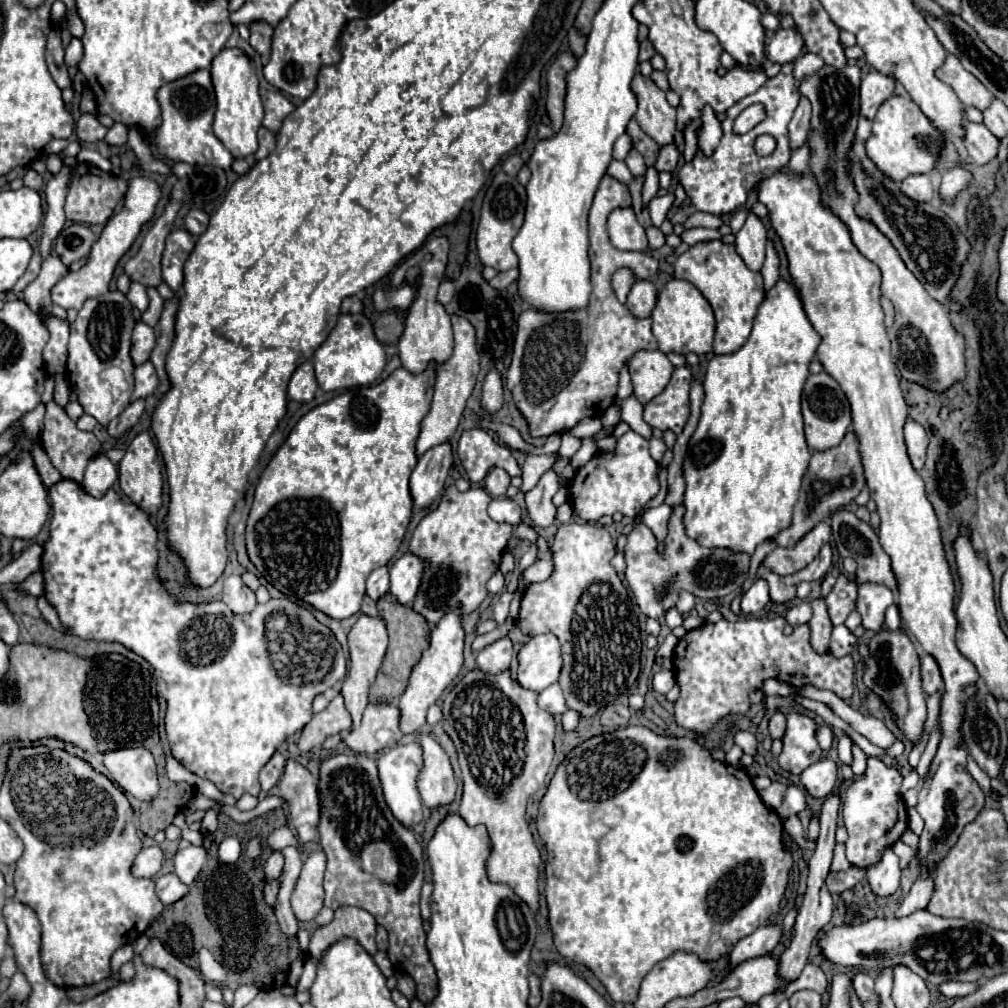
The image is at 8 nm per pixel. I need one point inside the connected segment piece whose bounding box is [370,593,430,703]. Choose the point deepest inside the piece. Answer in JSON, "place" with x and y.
{"place":[409,634]}

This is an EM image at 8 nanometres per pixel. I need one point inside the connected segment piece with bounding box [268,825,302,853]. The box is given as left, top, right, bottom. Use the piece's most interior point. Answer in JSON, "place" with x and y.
{"place":[284,837]}

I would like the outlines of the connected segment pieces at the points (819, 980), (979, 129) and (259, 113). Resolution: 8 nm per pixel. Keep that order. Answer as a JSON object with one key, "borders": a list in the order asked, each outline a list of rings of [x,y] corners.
{"borders":[[[[807,963],[804,967],[802,973],[799,978],[792,983],[792,987],[788,989],[788,993],[786,993],[786,997],[788,995],[792,995],[794,991],[798,991],[798,989],[816,989],[818,993],[824,993],[826,991],[826,987],[828,987],[828,981],[826,981],[826,977],[824,977],[824,973],[822,973],[822,969],[820,967]]],[[[966,121],[966,137],[964,137],[962,145],[964,145],[968,157],[976,165],[986,165],[998,155],[998,145],[1000,143],[984,125]]],[[[222,49],[212,59],[212,83],[216,91],[216,115],[214,115],[214,135],[224,143],[224,147],[234,157],[250,157],[258,149],[256,131],[262,125],[264,109],[258,93],[256,71],[242,49]]]]}

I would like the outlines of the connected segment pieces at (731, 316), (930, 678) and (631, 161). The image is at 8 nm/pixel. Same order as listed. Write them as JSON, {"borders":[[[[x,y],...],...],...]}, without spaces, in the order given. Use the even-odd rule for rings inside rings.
{"borders":[[[[722,241],[698,243],[682,253],[674,263],[674,277],[690,281],[698,287],[698,291],[708,299],[716,315],[716,337],[714,337],[714,353],[736,353],[752,331],[752,323],[760,303],[764,301],[762,275],[750,271],[742,257],[736,253],[734,245],[724,245]]],[[[930,655],[922,657],[922,687],[928,695],[938,693],[942,689],[942,675],[938,663]]],[[[630,149],[630,153],[628,153],[628,157],[626,157],[626,165],[628,165],[628,169],[632,171],[632,175],[644,175],[644,171],[646,171],[646,165],[644,165],[644,157],[636,151],[636,149]]]]}

